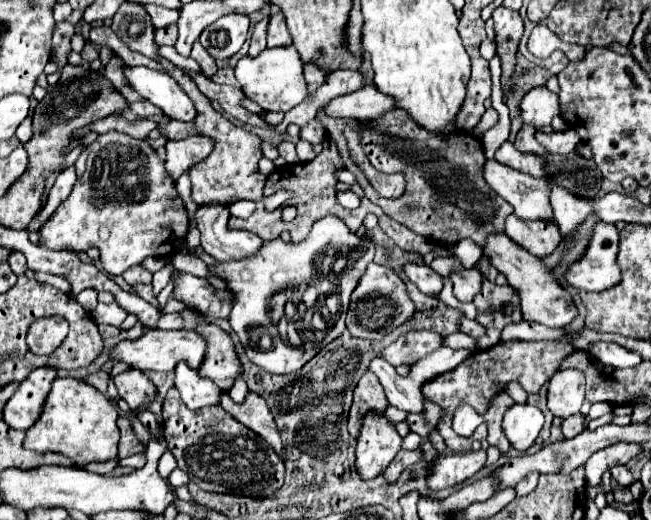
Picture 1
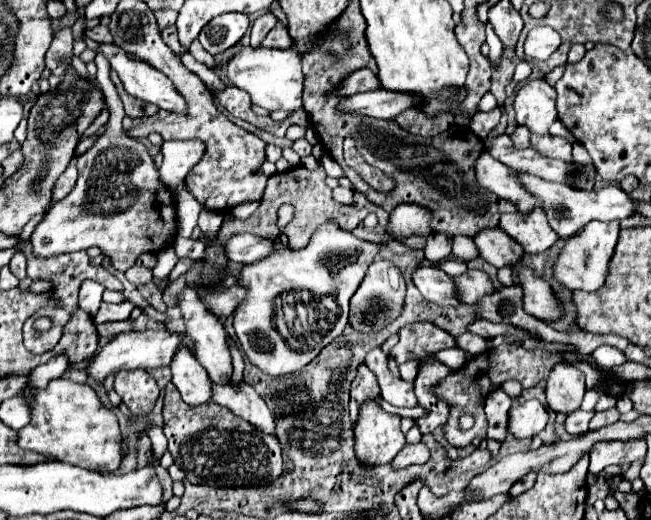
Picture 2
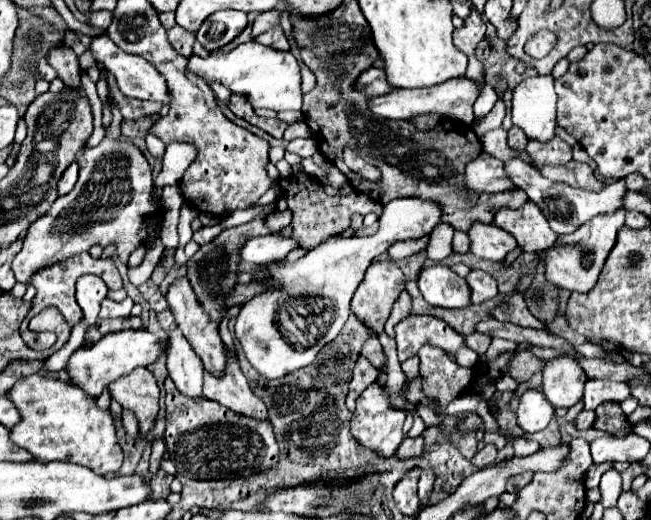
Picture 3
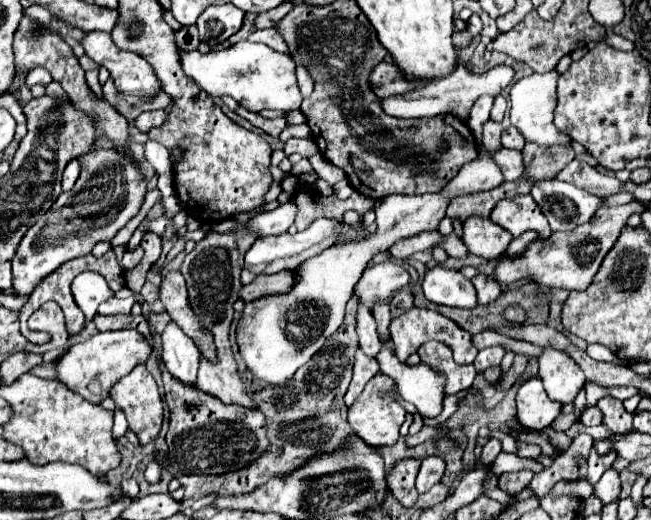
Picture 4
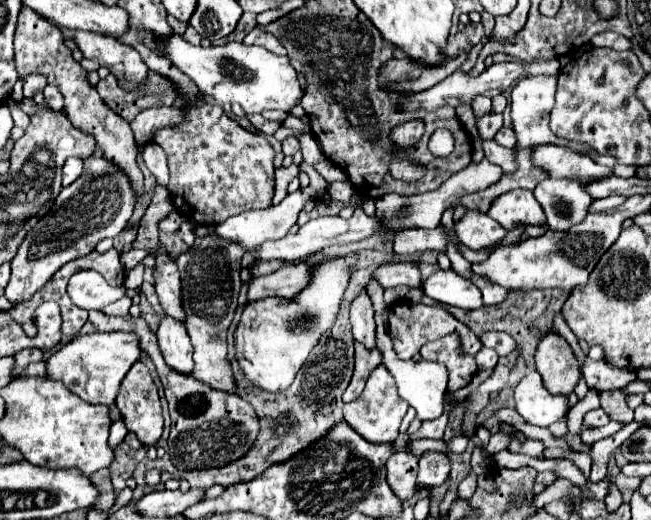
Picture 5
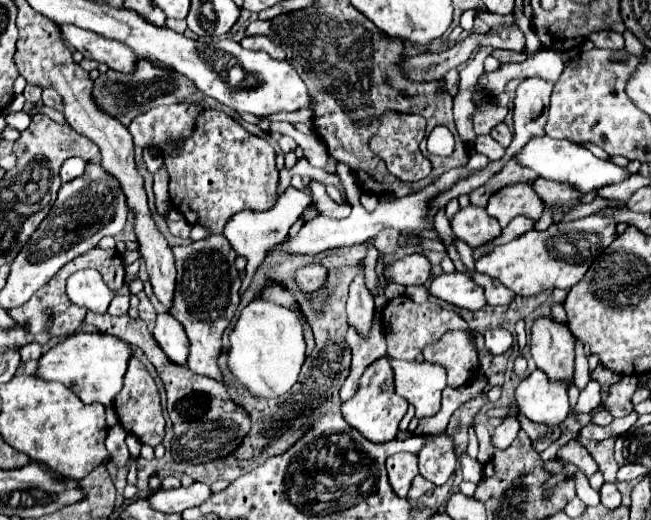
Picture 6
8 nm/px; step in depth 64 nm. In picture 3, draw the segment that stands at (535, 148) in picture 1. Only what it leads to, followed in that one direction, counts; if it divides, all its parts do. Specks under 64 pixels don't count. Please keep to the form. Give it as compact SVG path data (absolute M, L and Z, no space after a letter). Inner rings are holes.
M512 126L512 128L510 128L510 132L508 132L508 144L510 144L510 148L524 150L524 148L526 148L526 144L528 144L528 138L526 138L526 134L524 134L520 128Z

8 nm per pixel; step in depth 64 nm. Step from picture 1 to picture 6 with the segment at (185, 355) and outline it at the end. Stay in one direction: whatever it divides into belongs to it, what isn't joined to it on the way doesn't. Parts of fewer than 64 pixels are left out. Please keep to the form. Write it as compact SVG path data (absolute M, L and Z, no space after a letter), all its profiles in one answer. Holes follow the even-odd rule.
M78 332L74 336L68 336L66 340L58 342L50 352L46 352L38 362L38 378L42 380L56 380L68 386L72 392L78 394L84 404L100 402L104 406L110 406L116 398L116 394L122 390L122 378L128 368L128 360L134 356L128 342L122 338L110 336L110 334L84 334Z

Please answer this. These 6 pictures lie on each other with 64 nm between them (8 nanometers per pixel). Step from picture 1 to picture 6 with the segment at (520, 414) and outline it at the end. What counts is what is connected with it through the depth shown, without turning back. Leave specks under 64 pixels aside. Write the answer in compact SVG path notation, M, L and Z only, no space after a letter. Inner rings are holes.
M534 370L518 384L516 404L522 416L544 426L564 422L570 412L568 388L564 384L552 384L540 370Z

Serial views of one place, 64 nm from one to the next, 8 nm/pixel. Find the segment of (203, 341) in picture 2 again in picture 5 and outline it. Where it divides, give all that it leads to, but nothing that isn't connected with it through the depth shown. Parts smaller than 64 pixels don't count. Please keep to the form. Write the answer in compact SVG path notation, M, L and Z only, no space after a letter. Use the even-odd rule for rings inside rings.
M162 248L156 252L156 268L154 268L154 278L156 278L156 292L160 298L160 304L164 312L180 322L186 320L186 312L182 308L182 286L180 286L180 272L176 264L164 254Z

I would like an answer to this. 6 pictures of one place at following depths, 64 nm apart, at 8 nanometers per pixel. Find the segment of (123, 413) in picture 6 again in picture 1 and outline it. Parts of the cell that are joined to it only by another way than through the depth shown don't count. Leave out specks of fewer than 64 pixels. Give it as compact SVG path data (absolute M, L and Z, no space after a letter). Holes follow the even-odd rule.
M134 368L128 370L128 372L122 372L118 376L114 376L114 384L118 388L118 394L132 408L132 412L140 410L142 406L146 406L148 400L152 400L156 396L154 384L144 376L144 372L134 370Z

